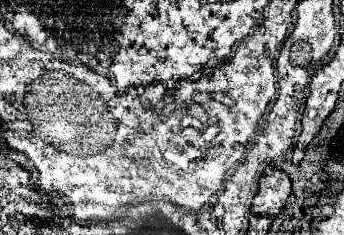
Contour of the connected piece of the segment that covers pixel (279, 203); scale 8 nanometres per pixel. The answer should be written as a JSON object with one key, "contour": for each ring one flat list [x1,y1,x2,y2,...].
{"contour":[[266,168,260,178,260,190,254,196,252,212,262,212,264,216,274,218,286,204,290,196,290,178,280,168]]}

